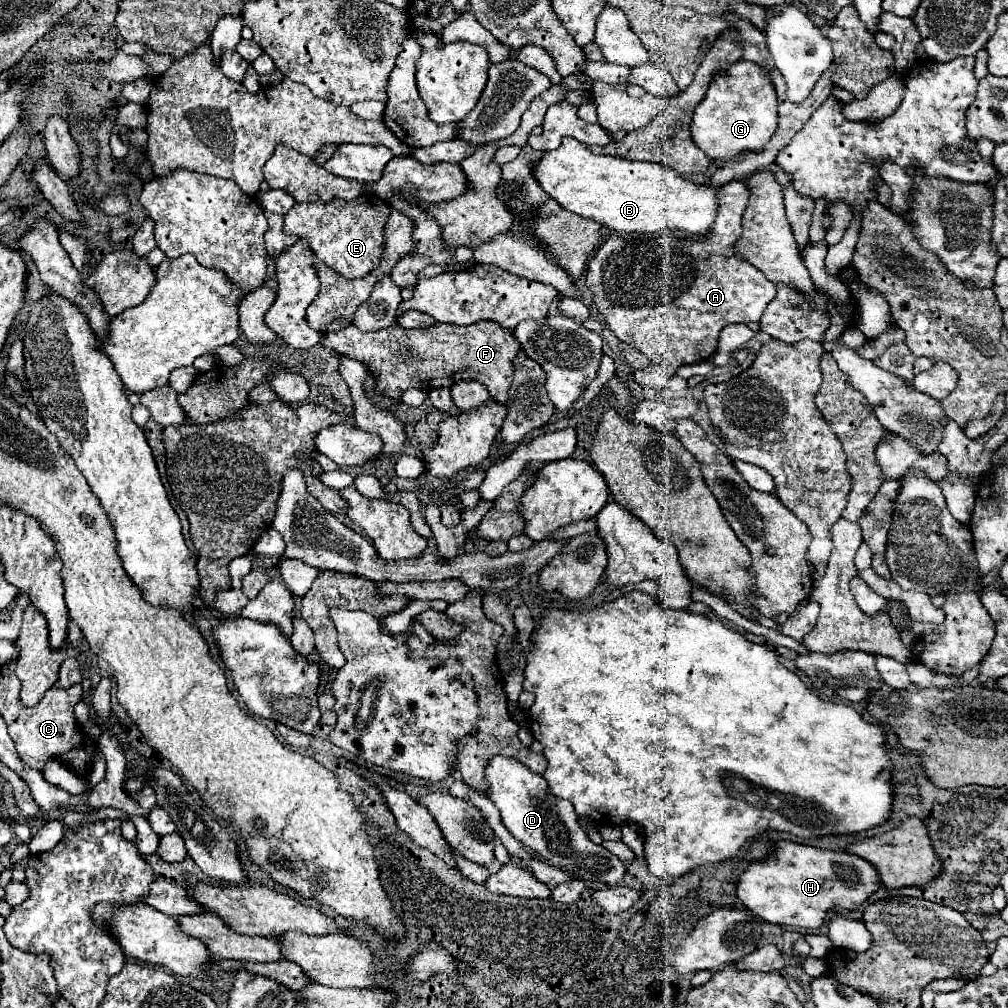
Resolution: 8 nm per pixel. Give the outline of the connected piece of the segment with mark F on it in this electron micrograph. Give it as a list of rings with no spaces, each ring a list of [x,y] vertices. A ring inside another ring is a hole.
[[[477,322],[465,328],[453,324],[433,324],[421,330],[407,330],[395,324],[377,332],[361,332],[355,326],[347,326],[345,330],[325,334],[321,346],[363,362],[369,372],[375,374],[377,386],[395,400],[399,400],[407,388],[431,390],[451,386],[453,380],[455,384],[461,380],[477,380],[501,404],[505,404],[511,384],[511,362],[521,352],[513,330],[505,330],[495,322]]]

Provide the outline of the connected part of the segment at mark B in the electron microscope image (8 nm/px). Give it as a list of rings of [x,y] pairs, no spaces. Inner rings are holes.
[[[563,138],[561,148],[545,154],[541,164],[537,164],[537,180],[563,208],[593,218],[619,234],[643,234],[671,228],[691,236],[705,236],[711,228],[719,208],[719,188],[697,184],[657,162],[591,156],[591,164],[587,164],[589,150],[575,138]]]

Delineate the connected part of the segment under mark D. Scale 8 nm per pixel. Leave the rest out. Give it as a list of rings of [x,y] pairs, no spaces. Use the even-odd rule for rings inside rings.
[[[497,754],[489,758],[489,766],[485,766],[485,782],[489,786],[487,796],[499,808],[503,824],[529,850],[539,852],[553,866],[569,870],[575,878],[591,886],[613,886],[623,878],[623,862],[609,850],[593,844],[587,838],[587,834],[579,826],[571,802],[553,796],[549,784],[541,774],[533,774],[525,764]]]

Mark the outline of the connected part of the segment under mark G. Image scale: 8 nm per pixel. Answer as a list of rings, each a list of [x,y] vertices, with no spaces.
[[[739,60],[717,74],[691,120],[693,142],[711,158],[729,162],[745,150],[759,152],[777,130],[777,94],[755,62]]]

